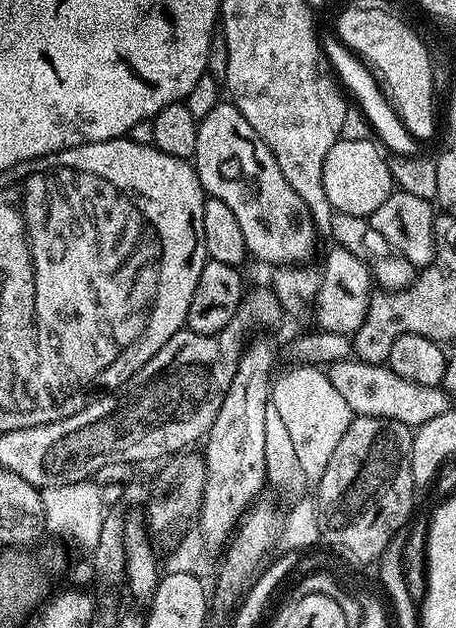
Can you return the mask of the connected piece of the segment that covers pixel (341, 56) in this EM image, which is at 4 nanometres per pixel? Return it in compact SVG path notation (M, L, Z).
M323 33L321 35L321 53L325 61L330 62L334 68L333 73L339 83L356 98L357 107L363 110L364 116L371 123L373 133L377 136L379 143L395 155L415 155L420 148L419 141L406 130L405 124L401 122L396 114L396 109L392 107L383 87L379 84L377 77L371 69L364 64L355 53L352 53L347 46L339 40L335 33Z

